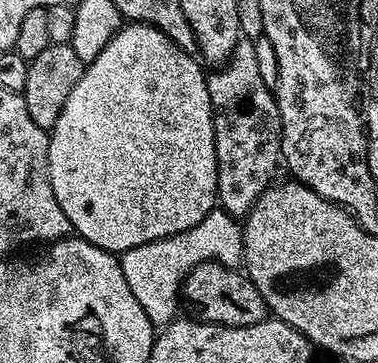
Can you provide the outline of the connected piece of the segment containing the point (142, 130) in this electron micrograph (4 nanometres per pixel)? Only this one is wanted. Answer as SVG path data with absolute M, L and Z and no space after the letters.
M143 22L125 23L120 32L114 34L114 38L110 38L106 50L102 50L102 54L98 54L98 58L94 58L94 62L85 67L78 86L70 90L70 98L66 98L62 114L58 114L58 122L50 129L48 173L50 186L54 186L54 198L58 198L62 214L70 218L73 233L79 239L89 240L94 246L105 248L107 252L119 254L134 246L142 246L146 242L161 240L198 226L198 222L202 222L206 214L210 214L218 204L216 198L218 162L214 150L214 122L208 93L208 78L201 61L193 53L182 50L170 38L166 38L166 34L162 34L162 30L158 30L156 25Z

